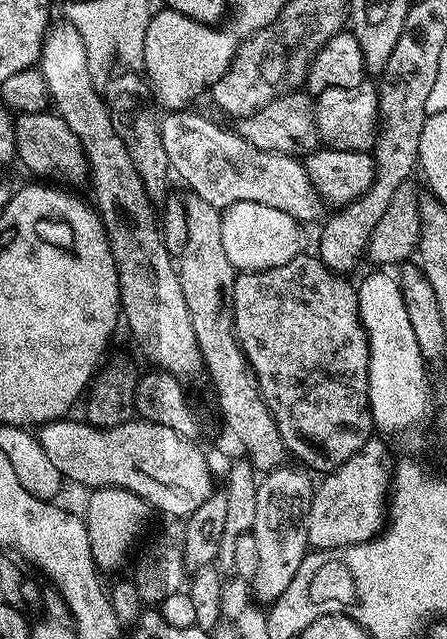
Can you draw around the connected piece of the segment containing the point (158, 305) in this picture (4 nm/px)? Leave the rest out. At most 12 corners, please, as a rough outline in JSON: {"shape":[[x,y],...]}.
{"shape":[[52,22],[38,70],[87,159],[125,327],[174,379],[204,374],[157,211],[89,73]]}

